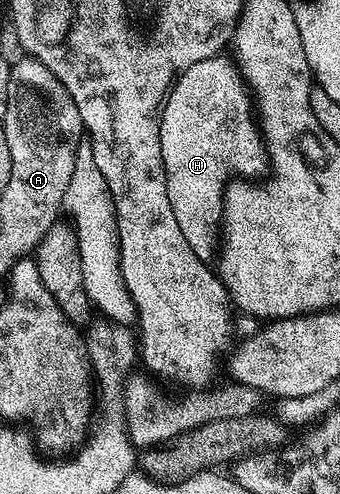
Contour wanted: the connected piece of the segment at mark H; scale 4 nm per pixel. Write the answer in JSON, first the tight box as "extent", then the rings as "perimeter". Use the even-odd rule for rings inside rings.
{"extent":[158,53,268,263],"perimeter":[[[219,53],[204,61],[196,61],[196,65],[184,69],[170,88],[170,94],[166,96],[158,117],[160,157],[164,157],[168,205],[172,205],[172,213],[176,216],[176,225],[180,225],[180,233],[184,233],[188,245],[192,245],[192,253],[196,253],[196,257],[200,257],[200,261],[205,263],[210,263],[220,251],[228,184],[237,179],[250,181],[253,180],[253,175],[262,175],[265,171],[267,174],[268,171],[266,140],[262,138],[251,92],[246,80],[242,78],[237,62],[227,55]]]}

